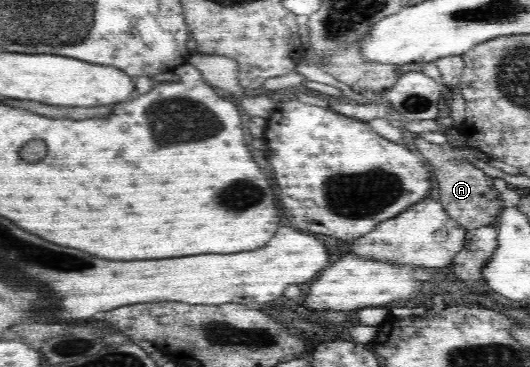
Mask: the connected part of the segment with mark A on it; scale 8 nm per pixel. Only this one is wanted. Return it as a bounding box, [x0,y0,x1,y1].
[412,137,503,230]

